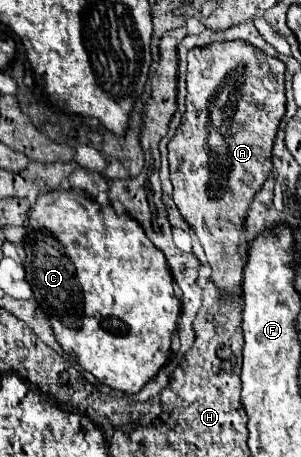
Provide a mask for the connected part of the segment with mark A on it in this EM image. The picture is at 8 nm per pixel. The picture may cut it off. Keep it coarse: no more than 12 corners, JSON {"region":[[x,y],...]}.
{"region":[[243,40],[189,52],[173,200],[235,294],[285,64]]}

